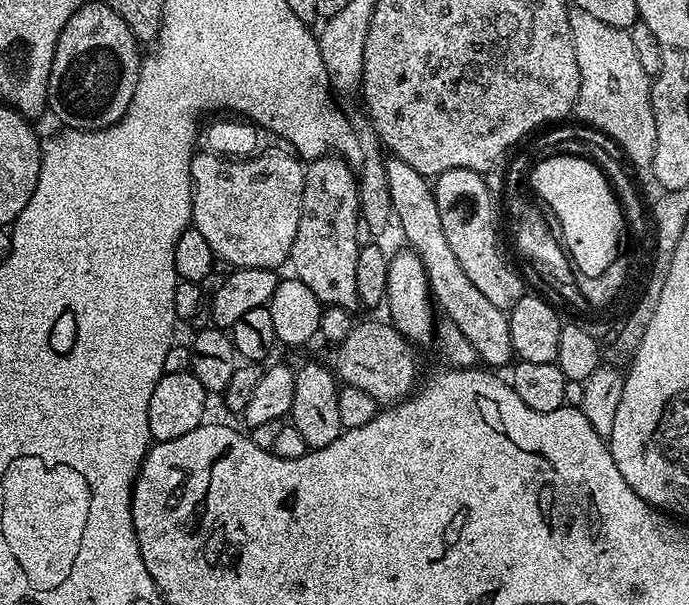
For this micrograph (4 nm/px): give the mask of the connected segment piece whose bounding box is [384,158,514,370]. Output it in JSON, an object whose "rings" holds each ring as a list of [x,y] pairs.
{"rings":[[[395,158],[385,159],[384,165],[395,219],[402,226],[407,247],[420,257],[435,303],[439,307],[441,304],[447,319],[458,326],[462,334],[466,334],[466,342],[474,346],[476,359],[481,365],[492,370],[500,370],[503,364],[511,365],[514,353],[510,342],[508,312],[492,305],[474,287],[474,282],[466,278],[466,270],[462,270],[454,250],[450,250],[450,242],[446,242],[446,230],[442,230],[442,218],[438,214],[438,202],[429,177],[418,174],[414,166],[406,166],[406,162]]]}

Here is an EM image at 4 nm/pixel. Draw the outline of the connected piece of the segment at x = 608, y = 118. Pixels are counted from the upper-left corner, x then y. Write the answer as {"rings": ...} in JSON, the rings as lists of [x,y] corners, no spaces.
{"rings":[[[573,7],[569,11],[570,30],[574,38],[574,54],[578,58],[578,70],[580,71],[580,89],[574,109],[575,119],[582,123],[605,132],[618,147],[624,151],[624,156],[636,168],[651,169],[654,158],[654,146],[656,145],[656,127],[654,126],[654,114],[652,113],[652,89],[650,87],[650,75],[642,70],[638,62],[637,51],[631,42],[631,34],[623,28],[615,28],[600,22],[585,10]]]}

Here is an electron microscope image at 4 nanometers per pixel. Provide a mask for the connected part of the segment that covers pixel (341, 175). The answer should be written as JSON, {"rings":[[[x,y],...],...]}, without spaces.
{"rings":[[[329,154],[307,163],[298,230],[296,230],[296,236],[292,242],[288,262],[294,270],[293,275],[298,280],[305,282],[323,305],[344,307],[349,310],[355,309],[359,305],[357,286],[355,285],[355,267],[360,253],[360,239],[357,234],[359,211],[359,185],[351,165],[343,157]]]}

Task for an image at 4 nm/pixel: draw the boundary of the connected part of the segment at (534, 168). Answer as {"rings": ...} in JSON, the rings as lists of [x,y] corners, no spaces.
{"rings":[[[553,155],[531,165],[532,188],[552,211],[551,219],[575,271],[581,276],[602,274],[621,255],[620,235],[626,232],[617,193],[608,185],[610,180],[603,169],[587,156]]]}

